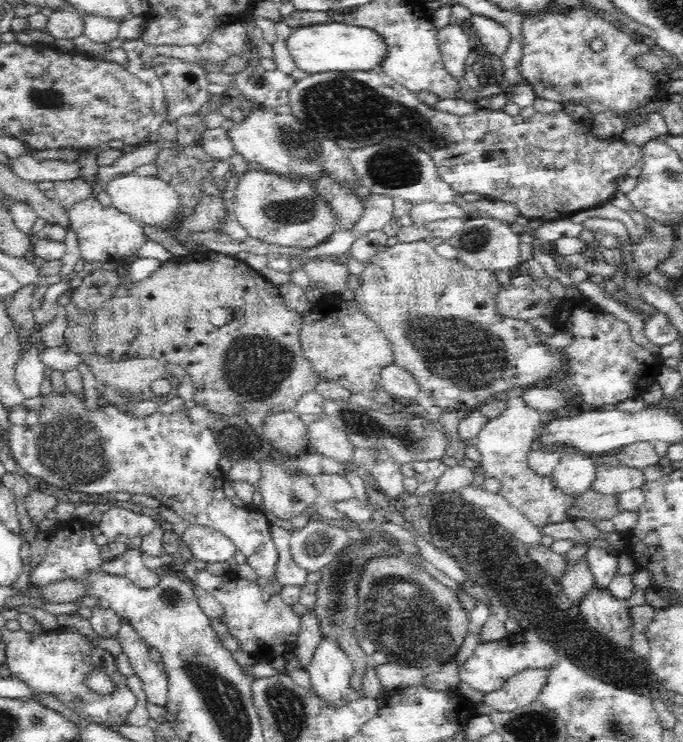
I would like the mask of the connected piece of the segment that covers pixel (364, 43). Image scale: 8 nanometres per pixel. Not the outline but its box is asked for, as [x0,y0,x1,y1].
[285,20,389,74]

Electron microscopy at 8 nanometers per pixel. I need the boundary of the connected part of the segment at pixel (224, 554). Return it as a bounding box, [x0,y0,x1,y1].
[182,525,237,562]

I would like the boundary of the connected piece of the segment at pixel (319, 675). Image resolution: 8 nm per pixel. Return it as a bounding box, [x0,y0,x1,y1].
[306,637,359,705]

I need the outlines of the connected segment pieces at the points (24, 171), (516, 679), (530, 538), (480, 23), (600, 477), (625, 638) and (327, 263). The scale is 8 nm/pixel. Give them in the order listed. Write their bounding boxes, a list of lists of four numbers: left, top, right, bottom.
[[8,155,82,182],[483,669,547,712],[455,486,542,546],[469,15,511,63],[591,465,646,496],[576,586,634,647],[304,258,348,293]]

